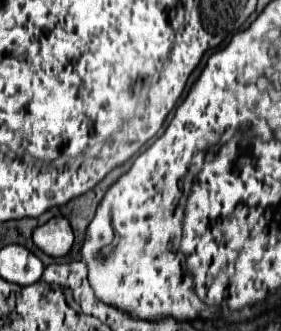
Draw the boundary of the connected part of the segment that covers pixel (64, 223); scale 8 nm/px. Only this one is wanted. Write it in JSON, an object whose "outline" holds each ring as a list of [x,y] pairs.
{"outline":[[[63,216],[51,218],[33,230],[33,242],[49,256],[65,256],[73,246],[73,232],[69,220]]]}

